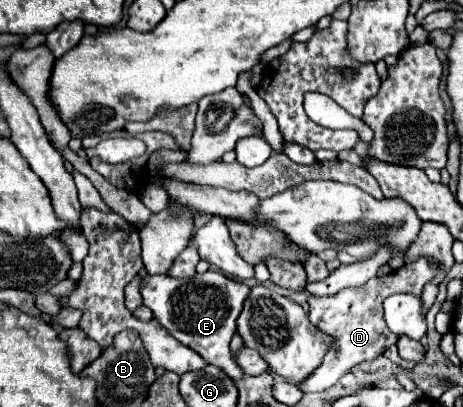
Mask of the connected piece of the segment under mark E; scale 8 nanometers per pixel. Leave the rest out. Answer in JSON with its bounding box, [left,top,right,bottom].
[140,272,248,382]

